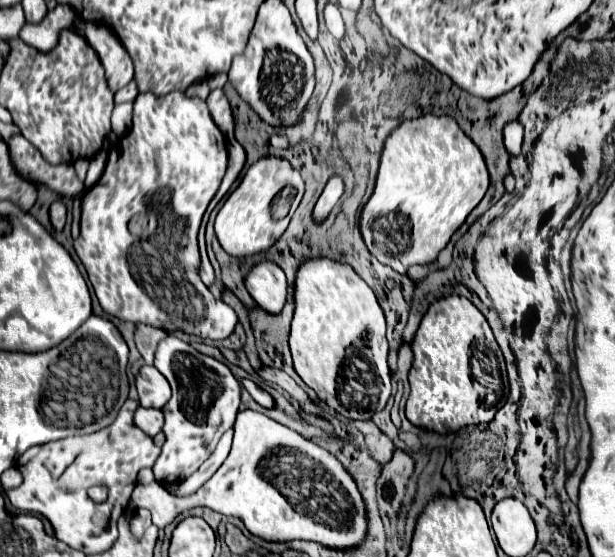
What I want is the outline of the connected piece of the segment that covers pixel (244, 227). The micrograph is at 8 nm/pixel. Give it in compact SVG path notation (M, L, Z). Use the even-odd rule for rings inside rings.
M267 155L267 157L261 157L259 161L255 161L247 169L247 173L241 179L241 183L237 185L237 189L227 197L221 211L217 213L215 233L217 233L217 239L219 239L221 247L233 257L247 257L247 255L267 251L287 229L287 225L289 225L289 221L291 221L291 217L293 217L301 197L303 197L303 191L305 191L305 183L303 183L299 171L295 171L287 159ZM285 187L291 187L291 191L293 191L291 207L289 207L285 217L277 219L273 215L271 205L273 205L273 199Z

